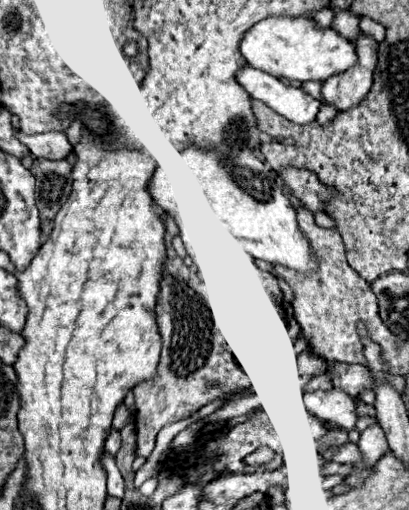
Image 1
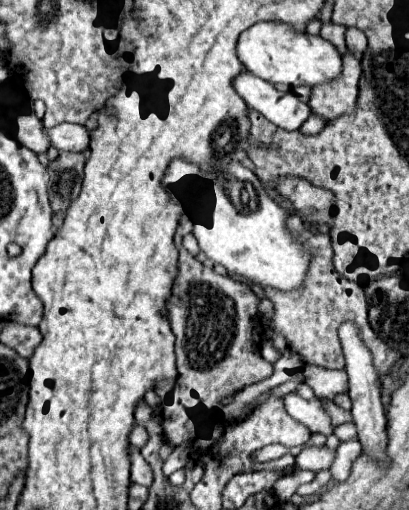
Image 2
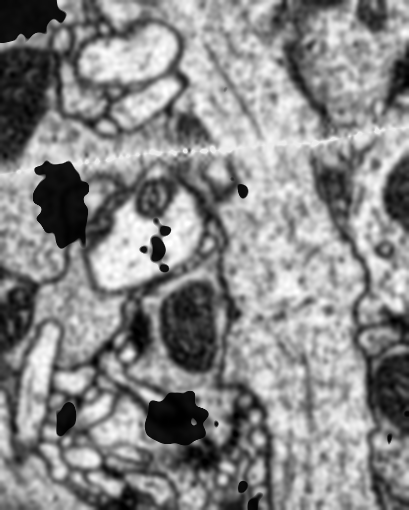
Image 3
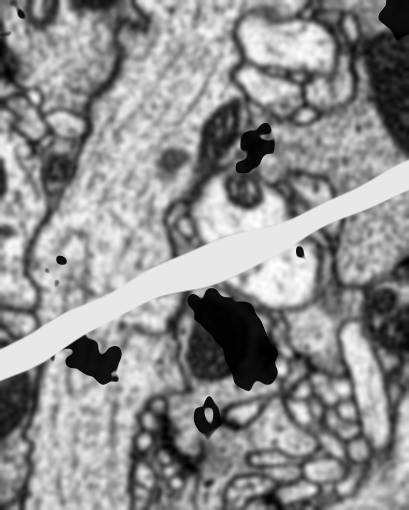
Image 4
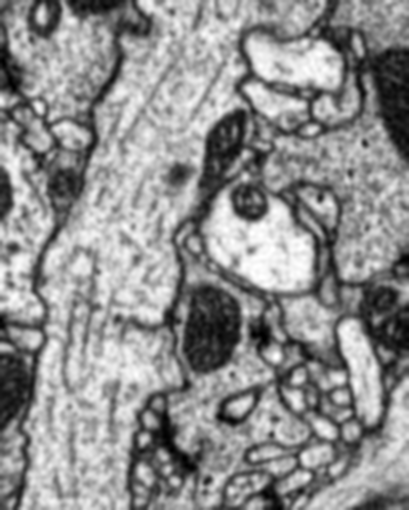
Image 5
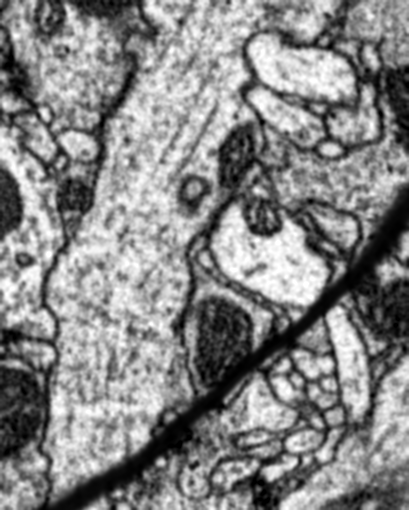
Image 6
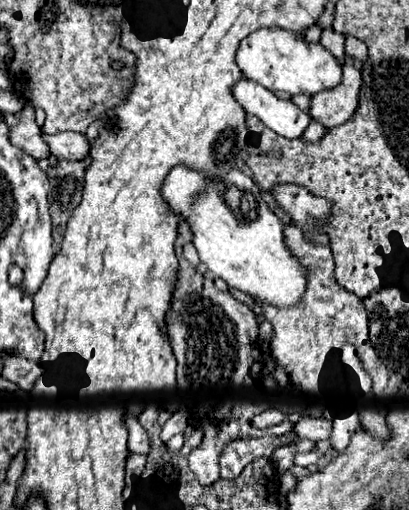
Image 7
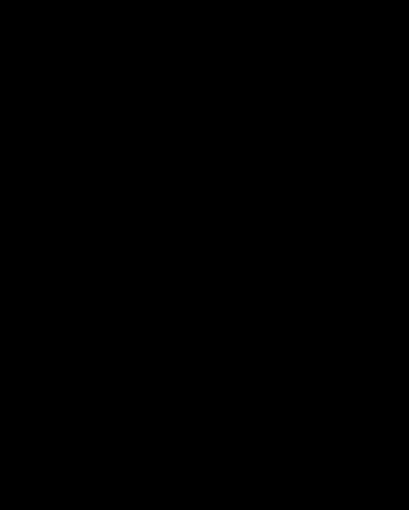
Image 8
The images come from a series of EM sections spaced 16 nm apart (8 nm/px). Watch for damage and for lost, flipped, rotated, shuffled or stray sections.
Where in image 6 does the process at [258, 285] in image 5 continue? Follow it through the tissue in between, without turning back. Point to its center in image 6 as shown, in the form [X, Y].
[256, 243]

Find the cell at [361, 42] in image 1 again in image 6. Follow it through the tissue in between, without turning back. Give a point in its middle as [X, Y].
[347, 127]

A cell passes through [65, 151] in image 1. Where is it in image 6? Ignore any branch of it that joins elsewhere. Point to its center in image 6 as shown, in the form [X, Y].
[76, 145]

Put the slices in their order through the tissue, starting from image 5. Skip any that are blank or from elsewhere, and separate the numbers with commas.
5, 4, 6, 3, 2, 7, 1

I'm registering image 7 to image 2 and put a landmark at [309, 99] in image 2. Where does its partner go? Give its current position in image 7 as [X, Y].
[310, 108]

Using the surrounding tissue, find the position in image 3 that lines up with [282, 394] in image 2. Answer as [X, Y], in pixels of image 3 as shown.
[116, 395]

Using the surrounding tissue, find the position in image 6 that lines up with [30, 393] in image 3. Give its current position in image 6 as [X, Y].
[356, 378]

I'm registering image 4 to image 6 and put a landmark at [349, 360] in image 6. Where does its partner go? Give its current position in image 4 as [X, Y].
[364, 382]

